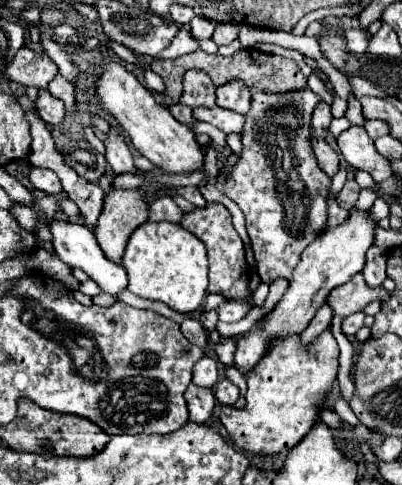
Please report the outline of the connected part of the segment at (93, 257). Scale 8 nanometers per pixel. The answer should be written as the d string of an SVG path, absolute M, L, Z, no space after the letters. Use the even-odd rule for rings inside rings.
M52 221L50 223L50 231L54 237L54 251L56 255L72 269L82 269L84 273L88 273L100 287L102 291L110 293L110 295L118 295L126 285L128 285L128 277L124 273L122 265L114 265L112 261L108 261L100 249L100 245L96 245L94 241L94 233L90 229L86 229L84 225L78 223L70 223L70 221Z

